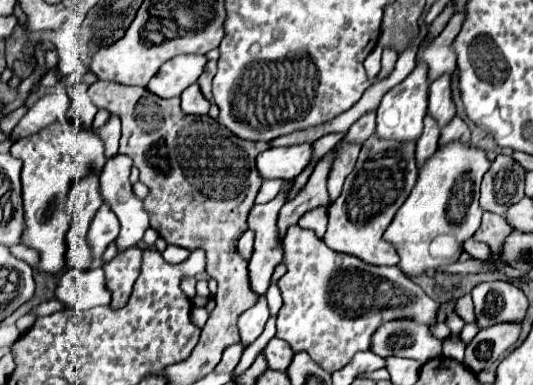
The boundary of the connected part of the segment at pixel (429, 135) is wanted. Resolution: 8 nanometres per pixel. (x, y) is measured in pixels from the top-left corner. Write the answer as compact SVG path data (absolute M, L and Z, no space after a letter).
M426 115L424 131L422 131L420 139L416 141L416 165L418 167L422 167L438 151L438 137L440 137L438 125L434 123L434 119L430 119Z

